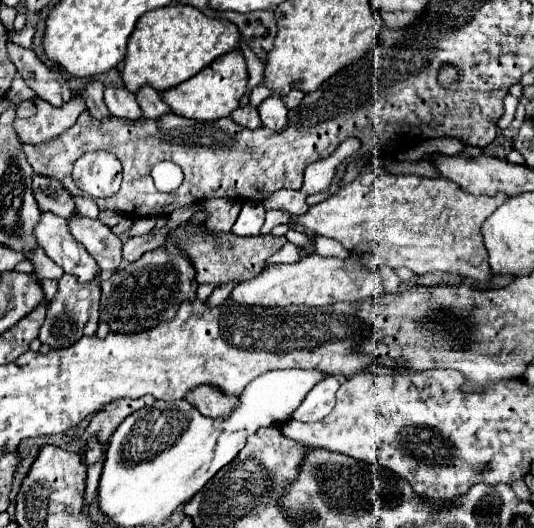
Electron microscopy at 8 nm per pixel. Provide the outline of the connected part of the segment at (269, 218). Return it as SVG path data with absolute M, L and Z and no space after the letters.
M266 211L266 225L262 227L262 235L270 233L274 225L288 225L290 229L296 229L296 225L292 225L292 217L284 211Z

